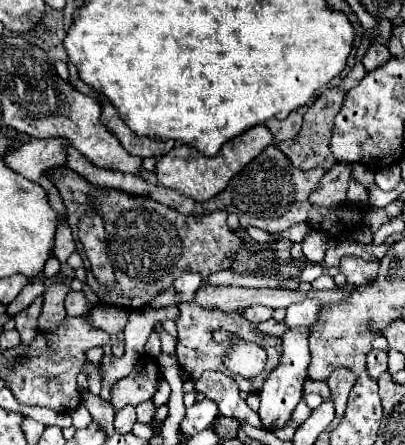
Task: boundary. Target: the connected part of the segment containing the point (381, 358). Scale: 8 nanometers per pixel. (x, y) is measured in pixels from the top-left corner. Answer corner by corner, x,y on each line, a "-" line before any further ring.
370,351
368,353
368,375
372,379
378,379
387,370
388,354
387,351

